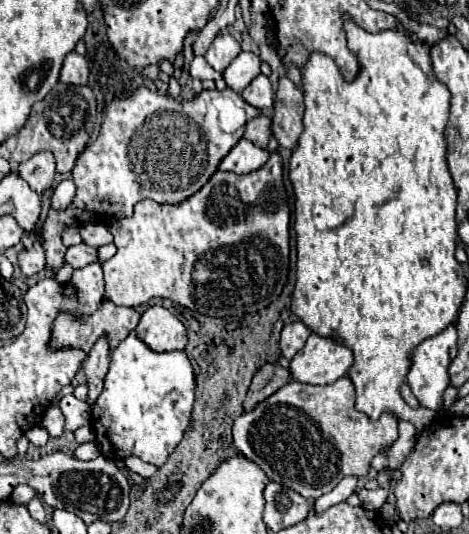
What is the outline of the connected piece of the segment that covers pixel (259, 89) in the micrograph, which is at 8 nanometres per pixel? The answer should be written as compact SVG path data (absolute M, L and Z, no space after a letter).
M259 74L243 92L241 98L259 110L269 110L273 106L273 88L265 74Z

